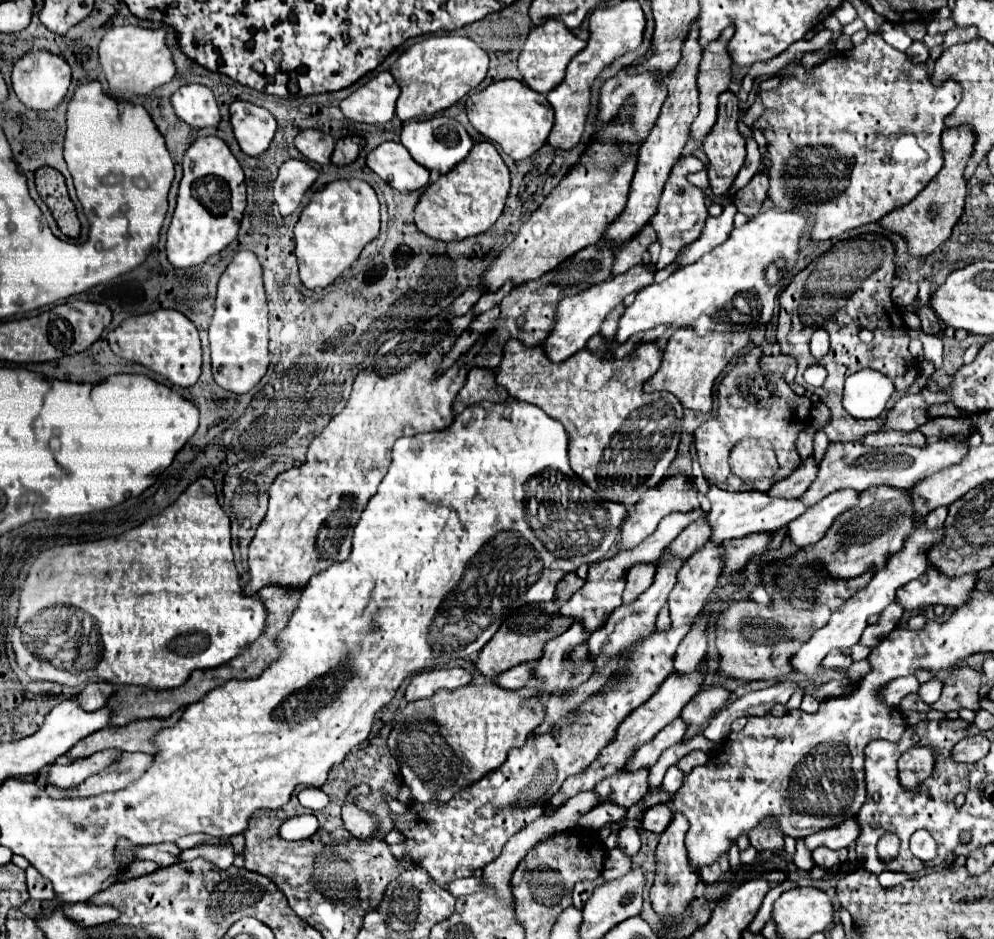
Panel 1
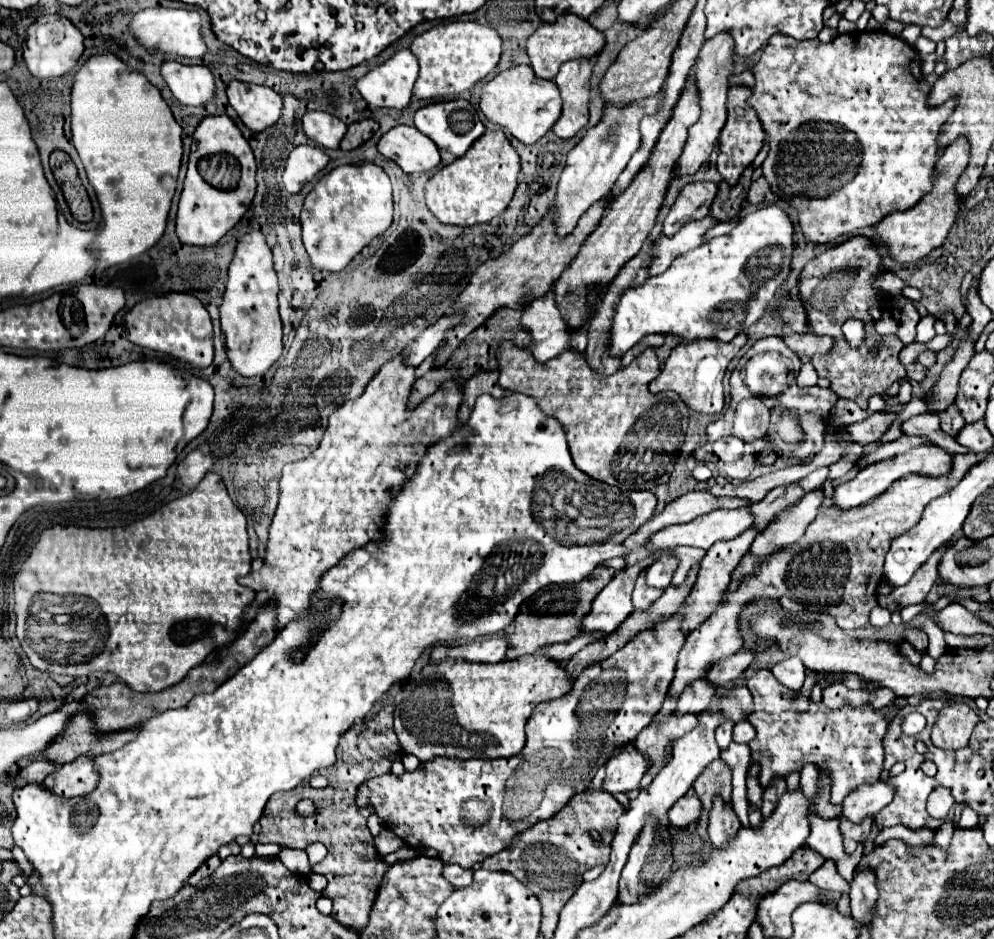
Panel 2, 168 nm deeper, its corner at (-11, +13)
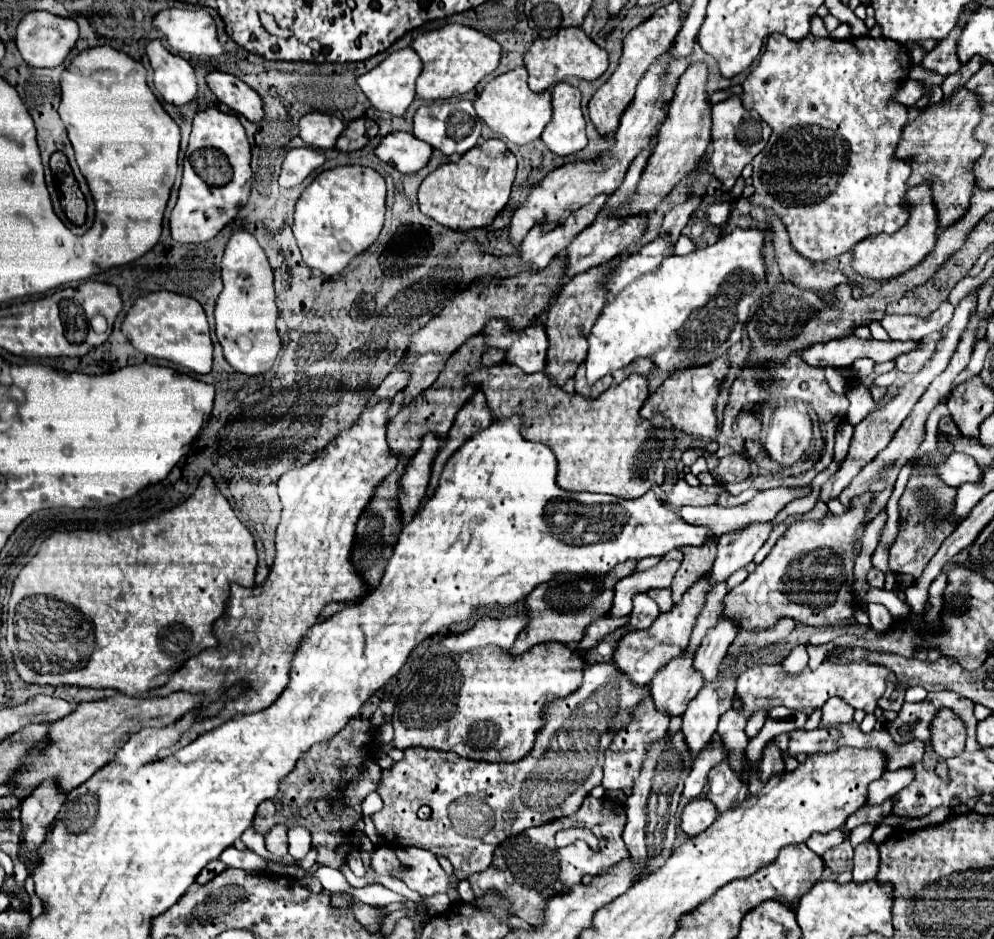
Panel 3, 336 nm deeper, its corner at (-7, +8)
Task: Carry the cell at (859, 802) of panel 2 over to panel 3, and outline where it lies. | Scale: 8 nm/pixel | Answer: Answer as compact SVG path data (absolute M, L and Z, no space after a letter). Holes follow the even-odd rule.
M910 768L886 772L880 780L874 780L868 784L866 804L870 804L870 806L882 804L884 800L898 794L904 786L908 786L908 782L912 782L912 770Z

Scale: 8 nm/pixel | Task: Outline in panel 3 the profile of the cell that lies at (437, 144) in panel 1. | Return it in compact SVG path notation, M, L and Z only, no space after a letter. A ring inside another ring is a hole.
M458 100L458 102L444 102L444 104L430 104L430 106L420 106L414 114L414 136L426 144L430 144L436 150L442 150L446 156L452 154L466 154L470 148L476 146L480 138L482 122L474 112L472 102L468 100Z

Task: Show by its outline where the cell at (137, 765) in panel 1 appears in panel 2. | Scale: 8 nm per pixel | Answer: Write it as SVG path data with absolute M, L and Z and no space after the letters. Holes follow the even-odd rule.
M78 757L76 761L58 767L56 773L50 773L42 781L42 787L48 789L50 793L70 799L90 793L96 787L96 783L98 783L98 775L94 771L92 759Z

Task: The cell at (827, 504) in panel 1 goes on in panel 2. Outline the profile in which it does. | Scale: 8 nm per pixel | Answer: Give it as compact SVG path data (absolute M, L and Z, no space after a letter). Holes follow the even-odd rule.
M922 445L922 447L916 447L908 453L902 453L902 455L894 455L890 459L882 459L878 463L872 463L868 465L866 469L862 469L856 479L848 481L848 483L842 483L840 487L836 487L836 495L834 495L834 503L836 507L840 509L852 509L852 507L858 507L870 499L874 499L876 495L884 493L884 489L888 489L888 485L892 485L892 481L898 481L900 477L906 477L910 473L918 473L918 475L928 475L928 477L940 477L942 473L948 473L948 469L952 469L952 457L954 453L950 451L944 451L940 447L928 447L928 445Z

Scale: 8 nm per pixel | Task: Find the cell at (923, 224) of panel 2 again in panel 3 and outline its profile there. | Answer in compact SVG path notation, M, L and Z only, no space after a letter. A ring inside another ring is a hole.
M920 182L908 190L908 198L912 198L912 216L908 222L894 234L876 234L868 236L862 242L854 246L854 270L876 278L876 280L886 280L904 274L906 270L918 266L934 248L936 238L938 238L938 210L932 198L932 184Z

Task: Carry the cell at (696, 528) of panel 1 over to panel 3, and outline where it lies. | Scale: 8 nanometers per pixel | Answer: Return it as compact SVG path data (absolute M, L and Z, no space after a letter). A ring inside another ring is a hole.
M648 590L648 596L650 596L652 600L656 600L660 612L670 610L670 608L674 606L674 602L672 602L672 598L670 598L670 590Z

